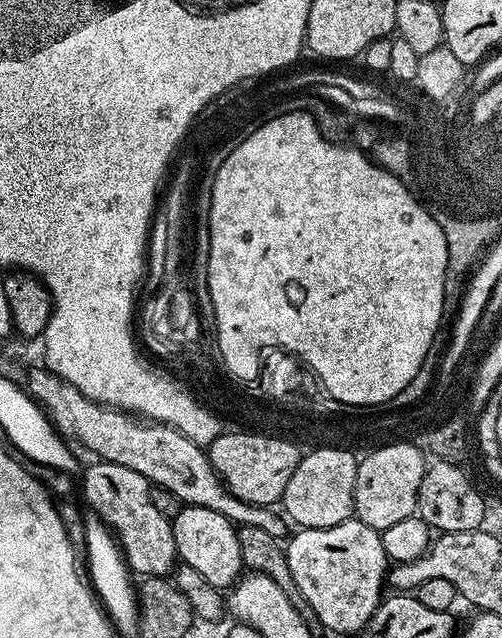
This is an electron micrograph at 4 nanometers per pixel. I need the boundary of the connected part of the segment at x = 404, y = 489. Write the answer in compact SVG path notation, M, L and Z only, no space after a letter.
M412 447L381 449L380 455L360 459L356 464L354 515L366 525L383 533L398 521L416 514L418 485L422 485L426 455Z

